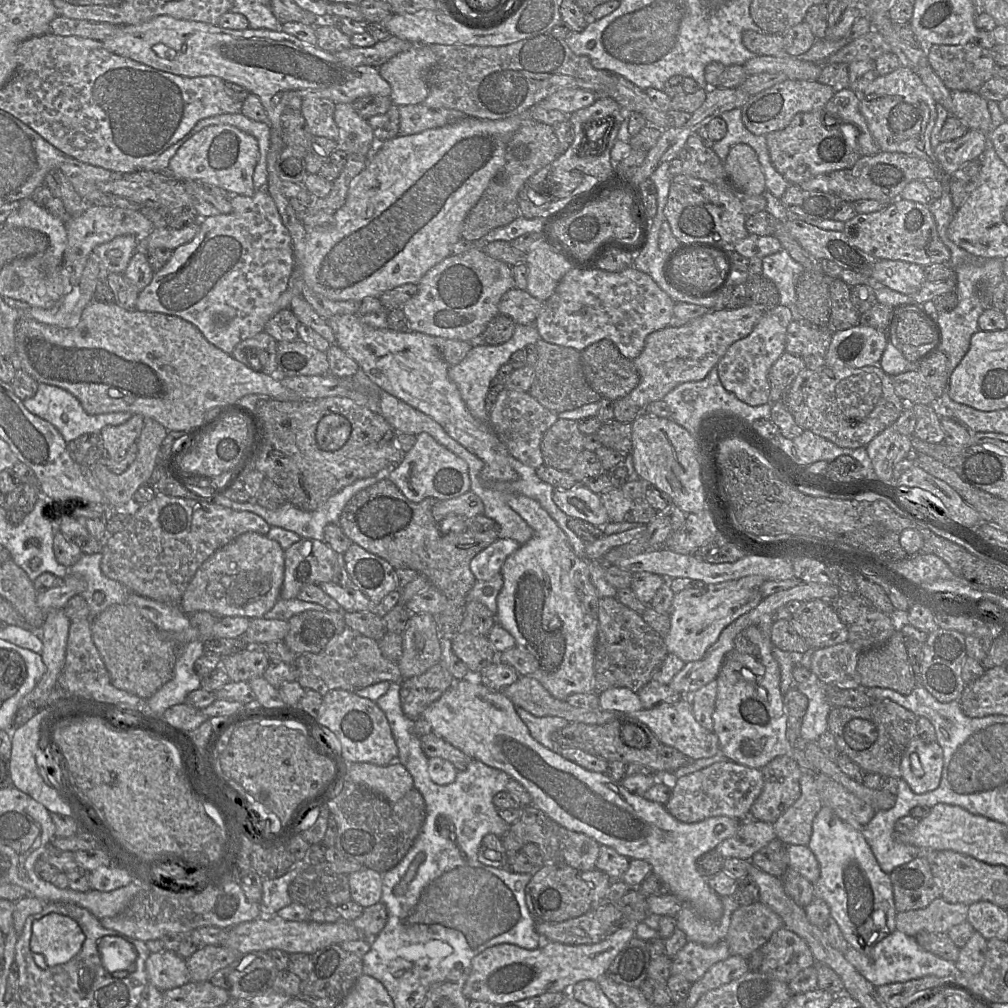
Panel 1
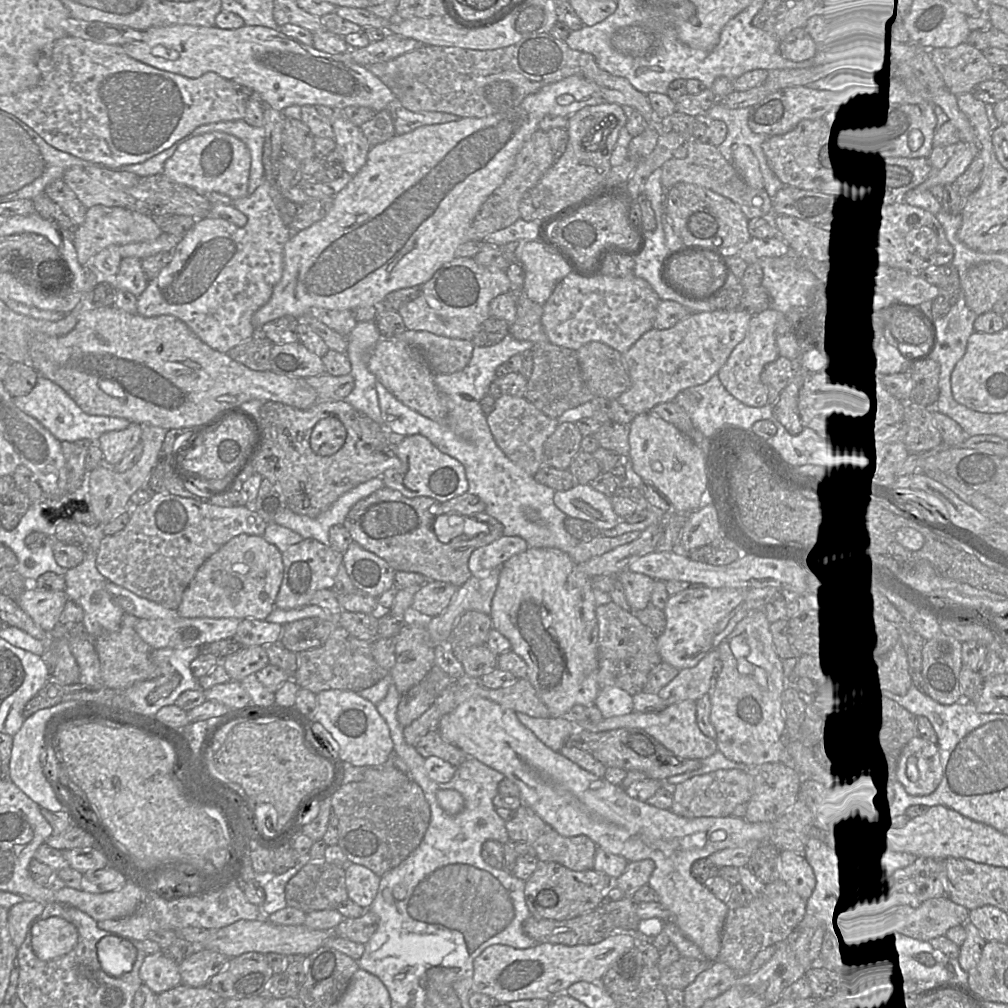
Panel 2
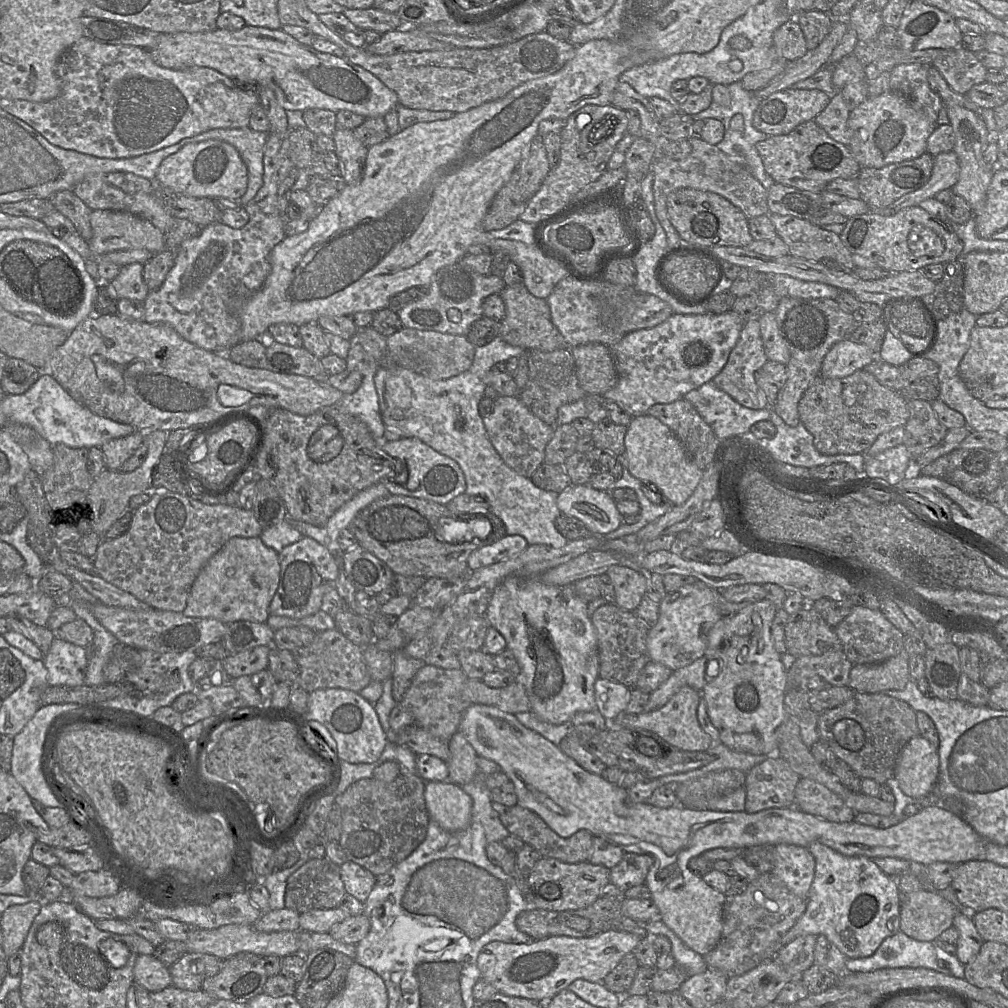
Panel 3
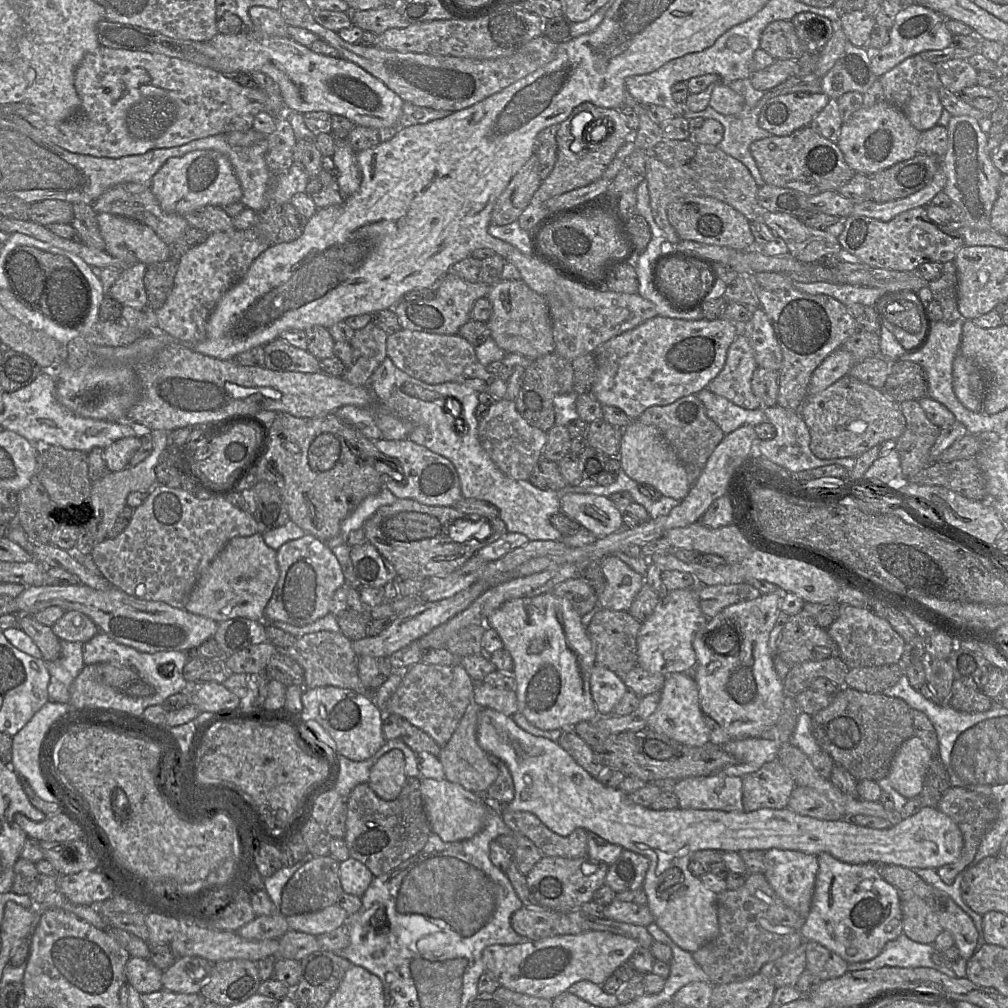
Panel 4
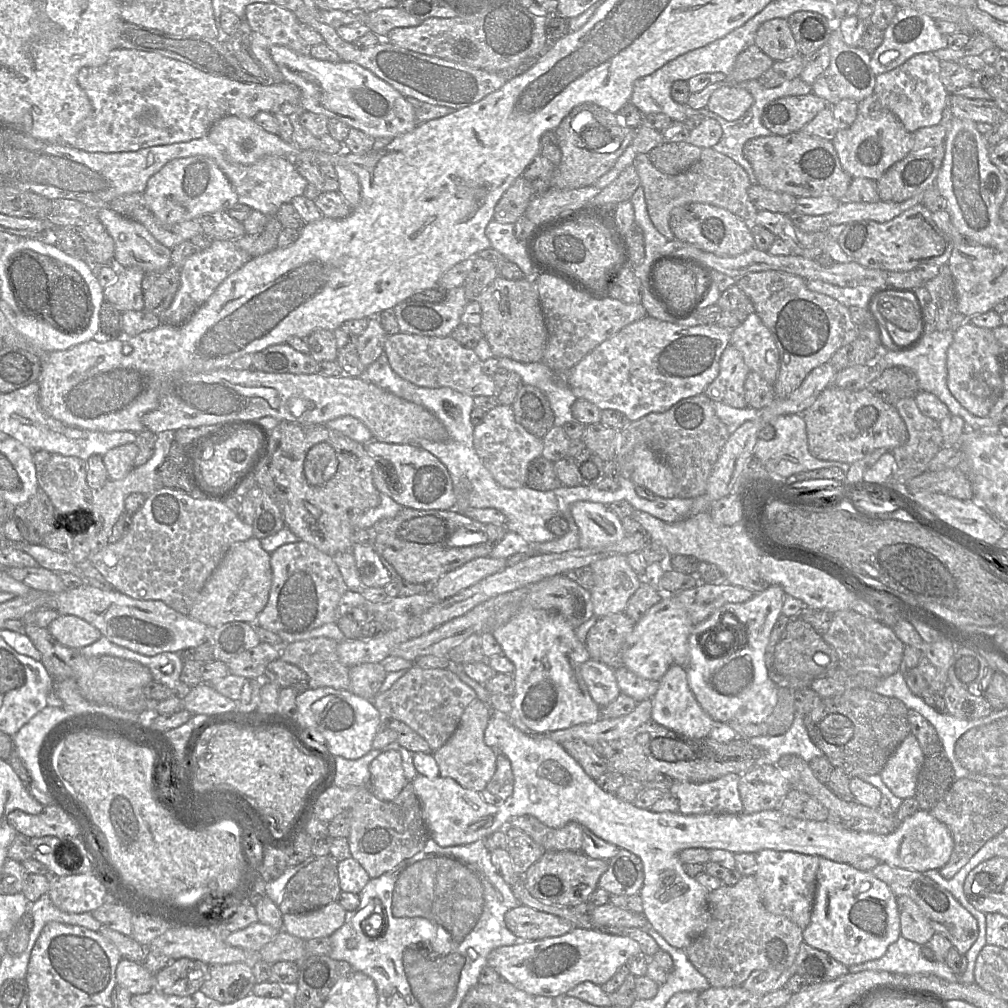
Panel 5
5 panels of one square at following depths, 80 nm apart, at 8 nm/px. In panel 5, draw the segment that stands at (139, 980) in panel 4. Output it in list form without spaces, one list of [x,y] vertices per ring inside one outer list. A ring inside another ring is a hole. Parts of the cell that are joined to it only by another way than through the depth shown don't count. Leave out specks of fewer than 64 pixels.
[[[122,959],[116,968],[116,981],[132,995],[149,993],[155,986],[155,975],[151,974],[142,963]]]

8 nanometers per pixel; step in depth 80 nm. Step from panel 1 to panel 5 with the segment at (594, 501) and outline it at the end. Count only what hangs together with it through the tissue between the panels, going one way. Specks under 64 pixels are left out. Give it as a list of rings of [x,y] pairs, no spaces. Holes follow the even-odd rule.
[[[576,501],[570,510],[579,529],[581,549],[608,546],[625,537],[620,519],[608,505]]]

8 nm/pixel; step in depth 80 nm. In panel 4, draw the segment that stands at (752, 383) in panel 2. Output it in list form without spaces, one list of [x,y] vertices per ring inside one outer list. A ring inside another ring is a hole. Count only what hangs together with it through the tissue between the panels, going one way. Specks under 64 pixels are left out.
[[[739,333],[728,348],[724,367],[707,388],[744,409],[762,408],[751,387],[752,375],[757,367],[748,339]]]

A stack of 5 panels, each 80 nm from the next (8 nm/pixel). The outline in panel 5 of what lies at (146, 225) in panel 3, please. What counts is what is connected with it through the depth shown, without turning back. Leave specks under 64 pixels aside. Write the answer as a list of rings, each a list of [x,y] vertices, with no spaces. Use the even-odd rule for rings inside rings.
[[[100,209],[97,217],[115,243],[116,267],[138,267],[145,273],[164,270],[171,265],[171,250],[161,244],[141,223],[124,217],[111,209]]]

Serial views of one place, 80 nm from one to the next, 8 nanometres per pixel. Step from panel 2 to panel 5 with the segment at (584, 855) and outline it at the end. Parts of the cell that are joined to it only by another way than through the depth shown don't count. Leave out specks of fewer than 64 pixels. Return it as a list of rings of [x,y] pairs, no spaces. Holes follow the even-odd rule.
[[[523,815],[513,818],[509,826],[528,834],[545,852],[582,851],[582,826],[576,822],[556,829],[544,825],[532,815]]]

